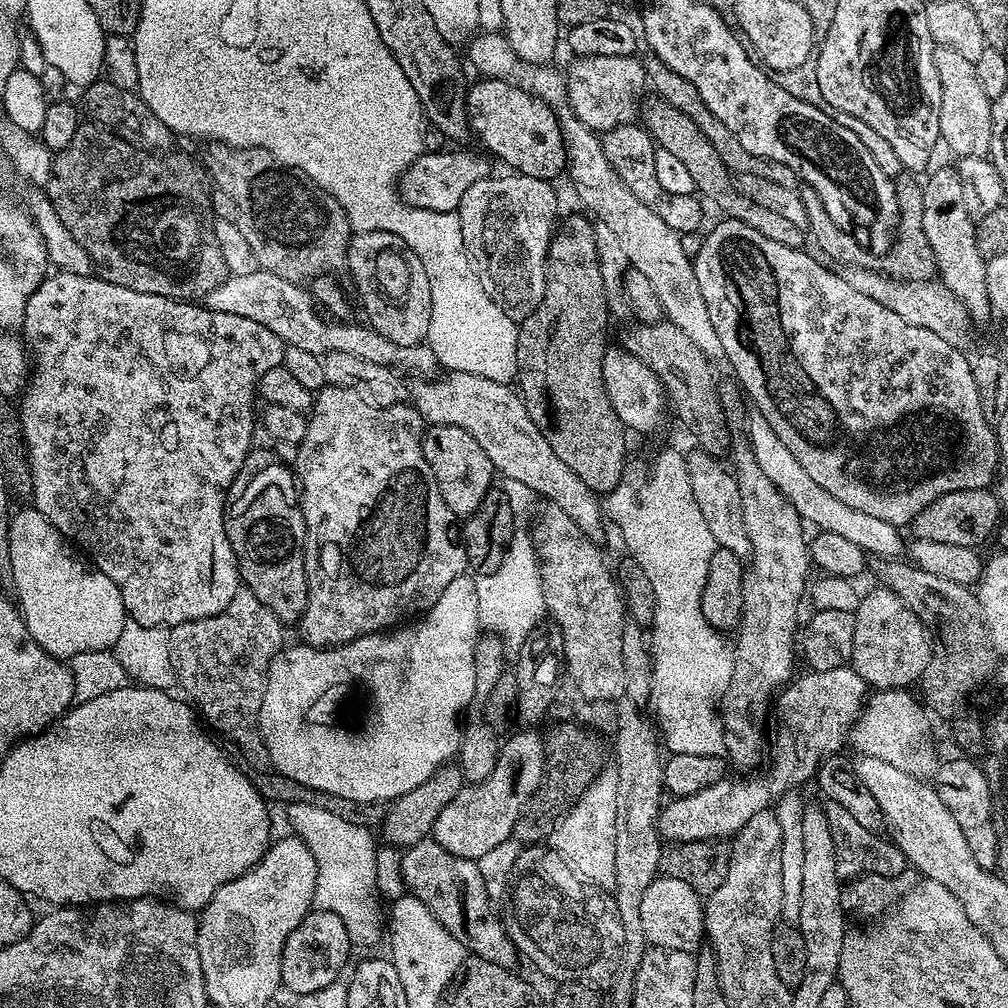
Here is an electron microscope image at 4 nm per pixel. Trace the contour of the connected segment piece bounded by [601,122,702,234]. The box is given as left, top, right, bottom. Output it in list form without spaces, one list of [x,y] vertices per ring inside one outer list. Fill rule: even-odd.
[[[637,123],[614,127],[601,135],[603,153],[613,170],[619,174],[627,188],[639,201],[651,206],[671,229],[687,234],[699,228],[702,222],[702,206],[697,197],[671,197],[658,182],[655,168],[657,145],[645,127]]]

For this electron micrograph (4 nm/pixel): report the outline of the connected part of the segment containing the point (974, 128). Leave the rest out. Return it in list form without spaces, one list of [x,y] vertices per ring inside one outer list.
[[[937,47],[934,66],[938,66],[938,82],[942,82],[942,110],[940,111],[940,139],[956,158],[987,157],[992,150],[994,131],[994,100],[987,96],[979,81],[976,65],[962,58],[955,50]]]

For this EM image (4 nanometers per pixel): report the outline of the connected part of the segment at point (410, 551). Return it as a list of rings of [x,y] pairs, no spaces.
[[[327,385],[315,393],[310,415],[307,417],[308,429],[304,440],[298,446],[300,452],[296,456],[295,475],[298,477],[298,488],[302,493],[304,521],[308,527],[308,539],[304,545],[304,561],[306,562],[306,578],[308,579],[308,605],[300,623],[299,639],[309,648],[327,648],[348,644],[360,636],[369,636],[371,632],[392,630],[409,618],[419,617],[442,598],[442,590],[454,582],[454,578],[465,575],[468,556],[464,553],[462,536],[452,529],[454,517],[450,506],[442,498],[442,490],[438,490],[438,482],[434,478],[434,470],[430,470],[430,462],[426,462],[422,441],[426,431],[426,421],[416,409],[407,403],[395,404],[389,408],[369,404],[363,396],[359,396],[353,388]]]

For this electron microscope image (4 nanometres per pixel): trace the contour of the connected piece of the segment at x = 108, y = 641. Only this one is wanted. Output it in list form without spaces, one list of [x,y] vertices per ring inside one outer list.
[[[28,506],[11,517],[8,541],[12,567],[10,583],[16,587],[18,611],[32,641],[57,658],[112,650],[126,621],[118,586],[87,559],[79,560],[72,553],[73,545],[35,506]]]

